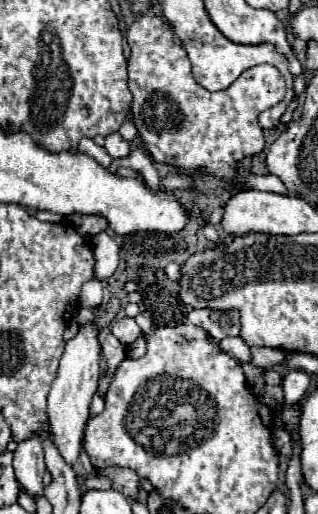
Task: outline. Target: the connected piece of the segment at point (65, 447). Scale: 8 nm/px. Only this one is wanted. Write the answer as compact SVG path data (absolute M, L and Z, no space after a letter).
M84 323L84 327L80 327L78 335L66 343L64 355L60 359L58 375L48 395L50 431L54 435L54 443L60 455L70 465L78 459L80 439L84 435L84 427L88 421L88 409L98 389L98 379L100 379L100 341L98 339L100 339L100 327L96 327L96 323Z

